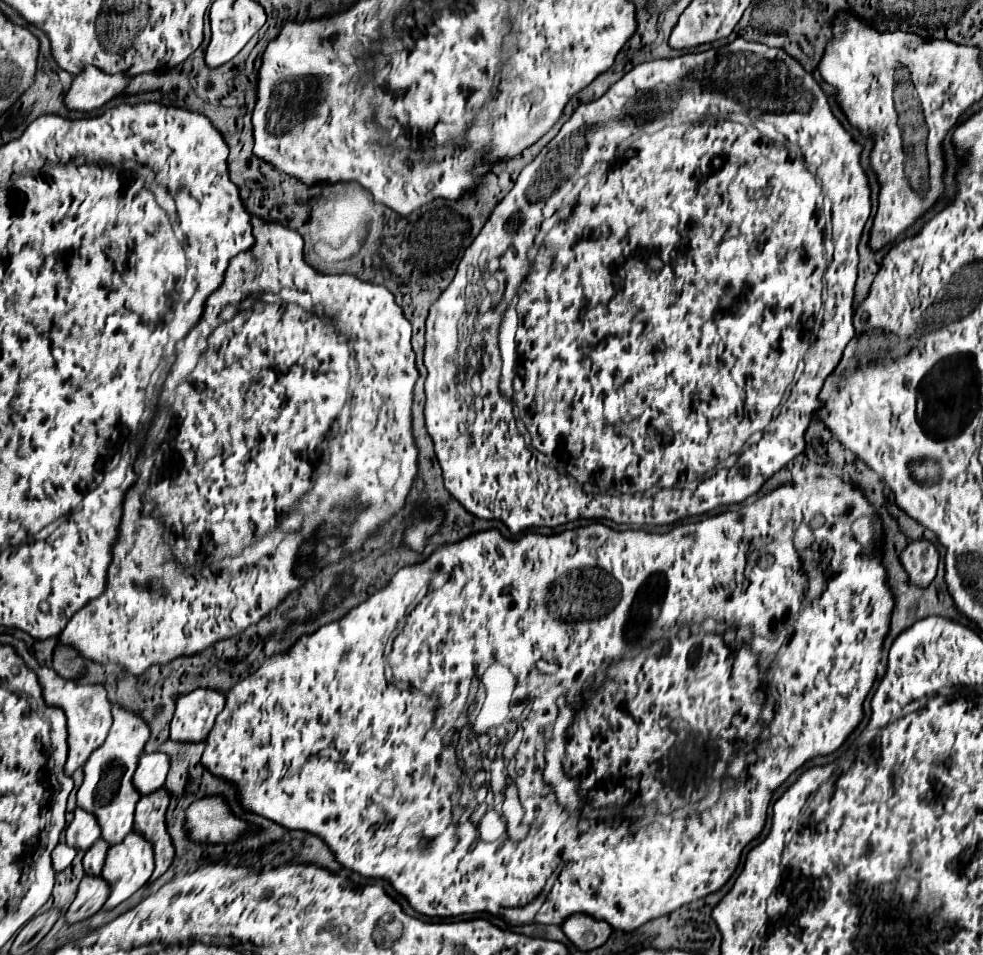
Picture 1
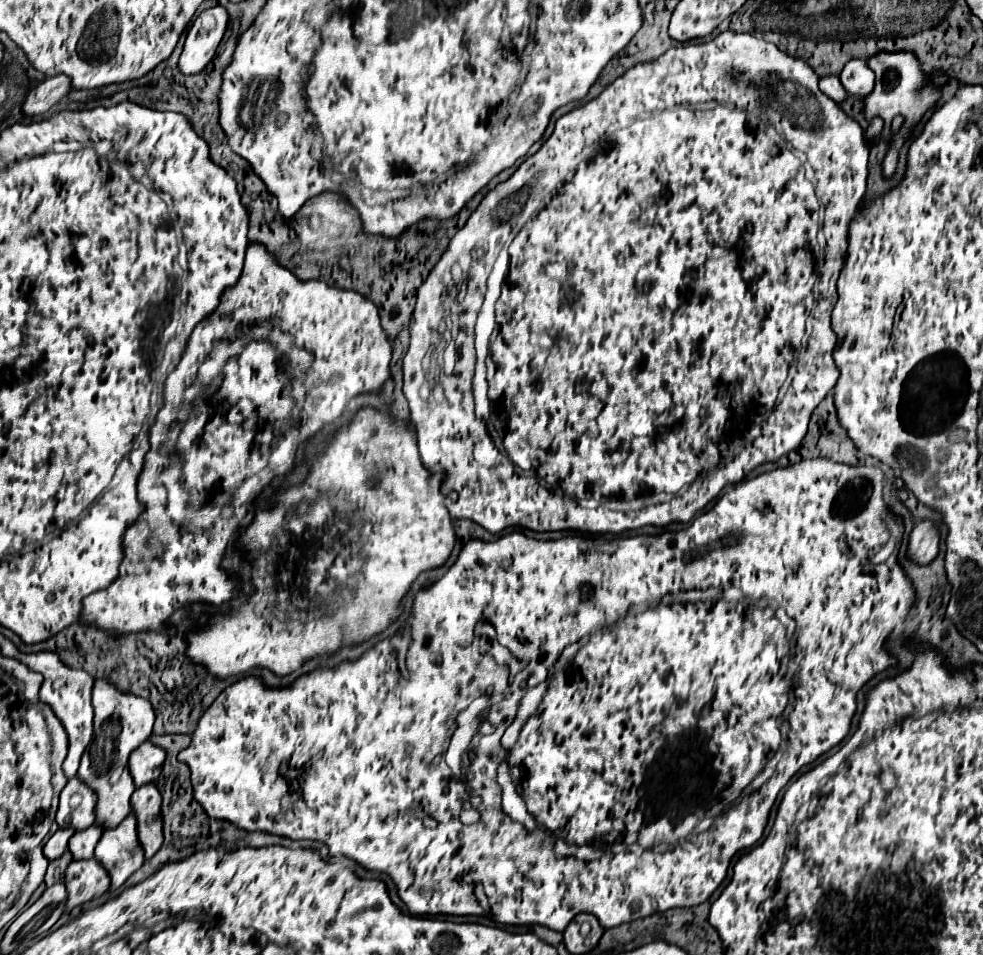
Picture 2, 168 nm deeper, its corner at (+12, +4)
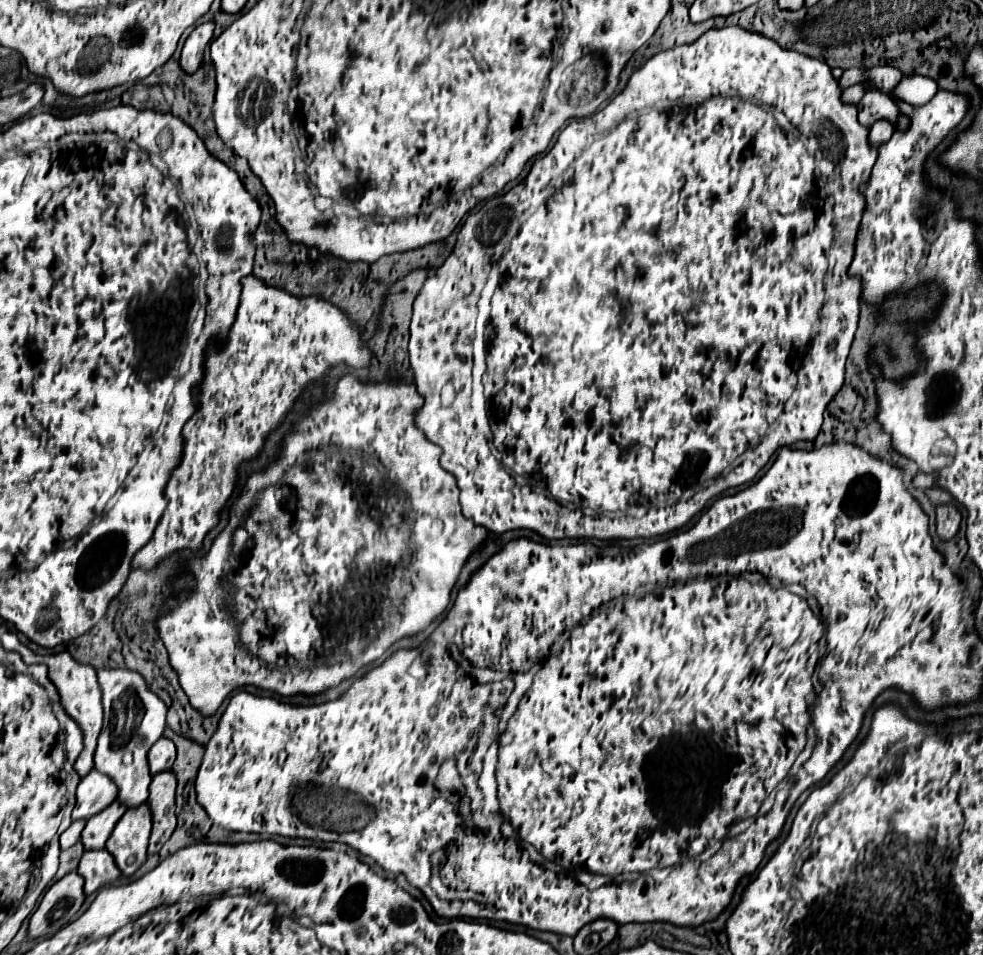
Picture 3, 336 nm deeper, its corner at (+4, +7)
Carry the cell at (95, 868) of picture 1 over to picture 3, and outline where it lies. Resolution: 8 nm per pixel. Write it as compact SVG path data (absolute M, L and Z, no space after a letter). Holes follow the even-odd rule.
M113 801L107 809L103 809L101 813L97 813L95 817L91 817L81 833L81 843L87 851L97 851L105 847L105 841L109 839L113 827L117 825L117 821L121 819L121 815L127 811L125 805L121 805L119 801Z

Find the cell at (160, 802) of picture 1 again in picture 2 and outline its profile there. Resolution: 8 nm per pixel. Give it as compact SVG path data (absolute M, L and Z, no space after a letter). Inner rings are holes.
M145 784L133 792L133 814L137 816L139 842L149 860L163 844L163 820L161 820L161 794L157 784Z

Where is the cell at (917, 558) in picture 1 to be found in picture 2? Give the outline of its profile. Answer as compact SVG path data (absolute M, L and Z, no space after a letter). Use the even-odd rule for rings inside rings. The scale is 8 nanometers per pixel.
M933 520L919 522L911 532L909 550L907 550L909 558L913 558L913 562L929 564L939 552L939 538L941 536Z

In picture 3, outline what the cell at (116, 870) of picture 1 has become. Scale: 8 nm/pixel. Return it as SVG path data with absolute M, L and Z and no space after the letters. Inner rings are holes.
M143 803L139 807L127 809L125 815L121 817L121 823L117 823L117 827L113 829L113 835L107 839L105 849L115 857L115 863L121 869L123 877L131 877L145 863L149 833L151 833L151 811L149 811L149 805ZM129 857L135 857L135 861L129 863Z

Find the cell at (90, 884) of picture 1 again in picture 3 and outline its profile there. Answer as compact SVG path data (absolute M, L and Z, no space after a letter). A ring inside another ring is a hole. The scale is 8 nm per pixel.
M85 851L79 861L79 875L85 879L85 895L99 891L103 885L113 883L119 877L119 867L109 851Z

